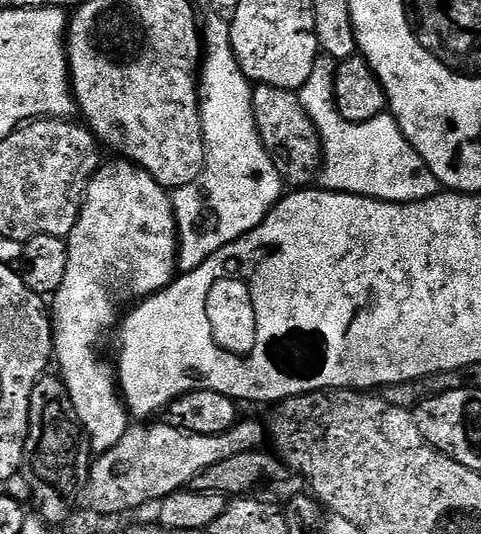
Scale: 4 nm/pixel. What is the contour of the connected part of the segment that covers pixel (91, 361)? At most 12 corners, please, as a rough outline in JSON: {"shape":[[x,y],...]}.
{"shape":[[95,172],[49,304],[53,356],[92,453],[125,438],[95,347],[175,279],[171,198]]}

